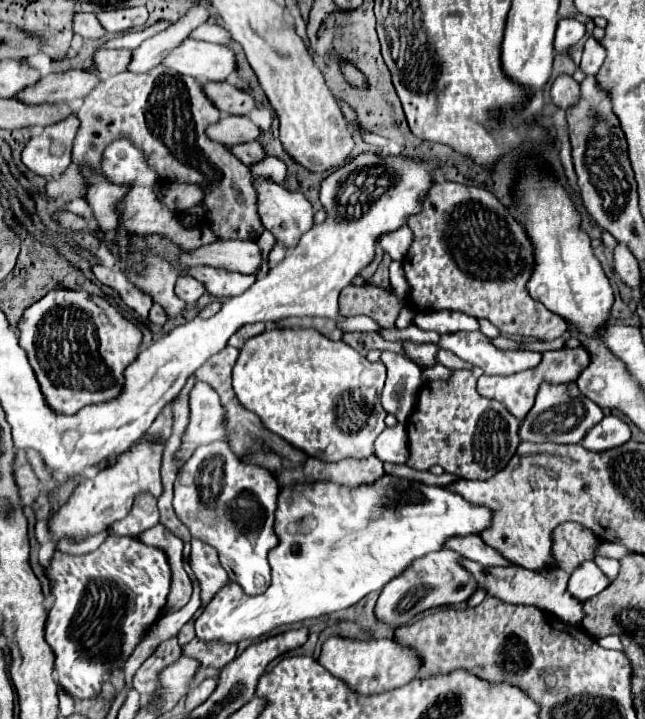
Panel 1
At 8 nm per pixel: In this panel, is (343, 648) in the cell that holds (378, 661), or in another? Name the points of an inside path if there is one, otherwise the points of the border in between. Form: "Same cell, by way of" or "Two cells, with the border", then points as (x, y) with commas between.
Same cell, by way of (357, 658)

